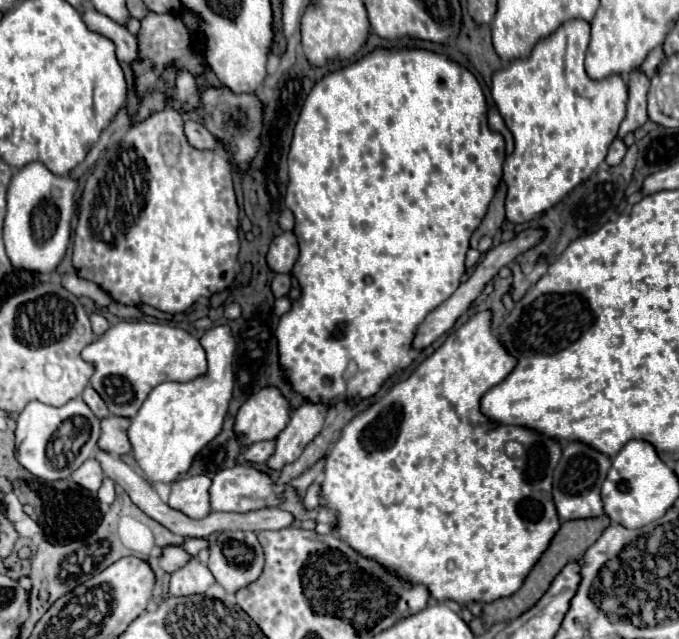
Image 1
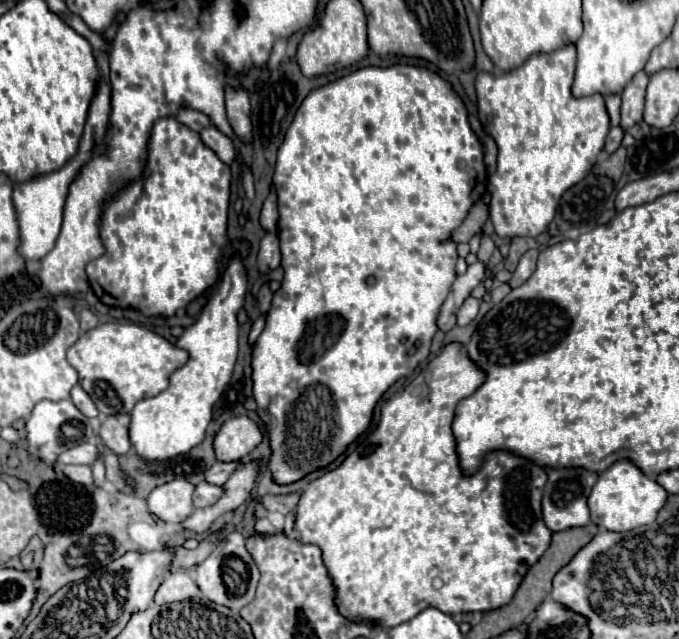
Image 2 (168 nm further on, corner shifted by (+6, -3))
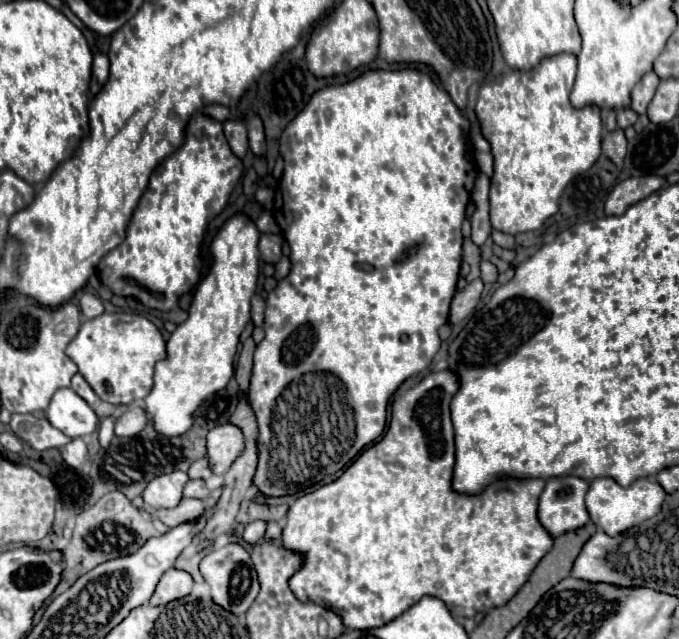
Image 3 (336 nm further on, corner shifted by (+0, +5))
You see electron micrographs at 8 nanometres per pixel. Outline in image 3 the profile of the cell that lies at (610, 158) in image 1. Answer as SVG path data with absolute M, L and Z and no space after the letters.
M618 108L616 116L618 116L618 128L622 128L622 130L632 126L636 122L636 118L638 118L638 114L632 112L630 108Z

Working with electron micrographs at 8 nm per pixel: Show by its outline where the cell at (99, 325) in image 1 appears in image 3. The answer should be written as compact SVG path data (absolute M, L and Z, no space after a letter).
M86 292L80 298L80 310L82 310L82 316L90 320L92 316L100 316L104 312L104 306L102 306L102 302L96 296L92 296L92 294Z

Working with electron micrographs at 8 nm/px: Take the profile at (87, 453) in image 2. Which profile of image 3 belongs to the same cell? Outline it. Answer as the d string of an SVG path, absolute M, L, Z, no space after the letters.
M12 414L10 430L34 450L50 450L50 448L60 450L70 440L60 430L50 426L48 420L36 418L32 414Z

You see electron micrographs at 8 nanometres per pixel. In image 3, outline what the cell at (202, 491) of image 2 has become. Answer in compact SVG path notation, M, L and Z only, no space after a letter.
M190 480L184 486L184 498L206 498L210 494L204 480Z

